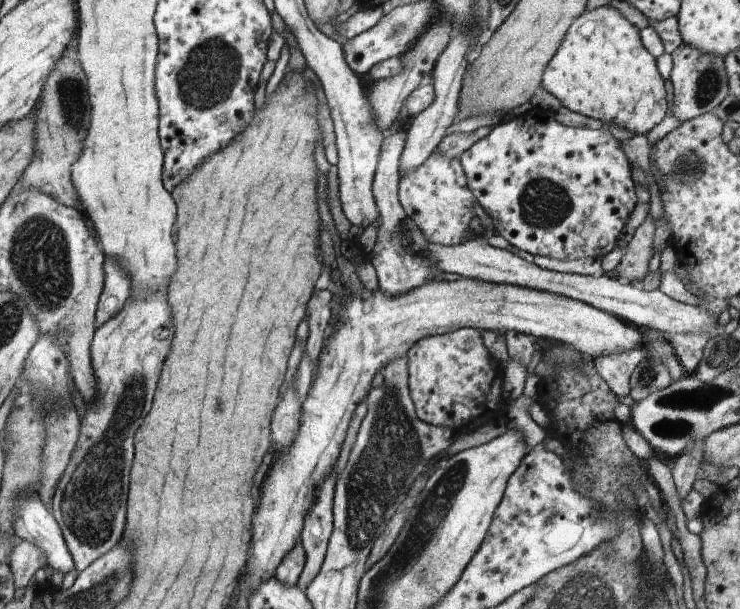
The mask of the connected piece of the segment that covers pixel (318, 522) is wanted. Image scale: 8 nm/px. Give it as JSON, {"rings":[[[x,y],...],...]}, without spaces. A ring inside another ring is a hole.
{"rings":[[[330,476],[318,491],[317,502],[310,508],[305,520],[305,530],[301,536],[305,552],[305,565],[297,582],[297,587],[305,591],[310,582],[320,572],[333,529],[333,498],[335,494],[334,476]]]}

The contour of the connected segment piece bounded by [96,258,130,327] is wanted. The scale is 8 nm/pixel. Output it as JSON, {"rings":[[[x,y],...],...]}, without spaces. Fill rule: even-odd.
{"rings":[[[106,258],[106,288],[97,304],[96,327],[114,318],[130,297],[130,278],[112,258]]]}

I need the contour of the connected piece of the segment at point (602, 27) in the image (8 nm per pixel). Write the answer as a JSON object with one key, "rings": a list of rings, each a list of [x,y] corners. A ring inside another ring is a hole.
{"rings":[[[606,5],[590,12],[584,11],[569,28],[560,50],[546,67],[542,88],[560,100],[572,112],[584,114],[608,125],[614,123],[633,134],[646,135],[669,113],[666,81],[658,73],[656,59],[646,50],[641,33],[618,12]]]}

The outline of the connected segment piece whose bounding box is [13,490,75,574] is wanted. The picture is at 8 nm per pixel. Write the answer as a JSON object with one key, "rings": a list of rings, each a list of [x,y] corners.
{"rings":[[[37,490],[30,492],[30,498],[22,498],[14,512],[14,534],[19,540],[36,544],[46,554],[48,565],[66,574],[75,564],[56,517],[44,504]]]}

